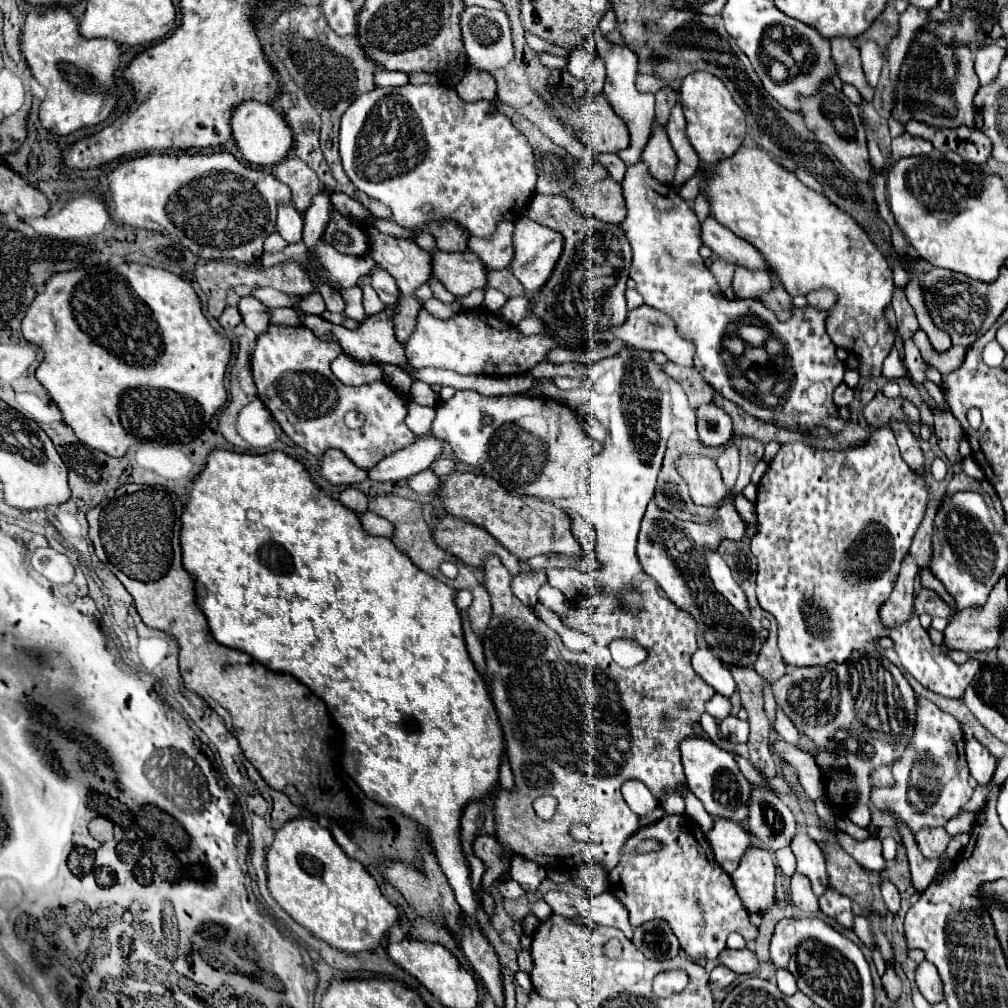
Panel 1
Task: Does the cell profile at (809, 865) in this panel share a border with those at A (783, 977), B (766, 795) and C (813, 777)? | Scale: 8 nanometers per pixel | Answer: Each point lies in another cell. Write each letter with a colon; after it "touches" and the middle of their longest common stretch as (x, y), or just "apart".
A: apart
B: touches (792, 838)
C: apart

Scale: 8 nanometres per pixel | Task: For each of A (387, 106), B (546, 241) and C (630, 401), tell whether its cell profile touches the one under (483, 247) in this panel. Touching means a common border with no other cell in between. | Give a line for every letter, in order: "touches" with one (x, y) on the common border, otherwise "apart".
A: touches (494, 232)
B: touches (512, 245)
C: apart

